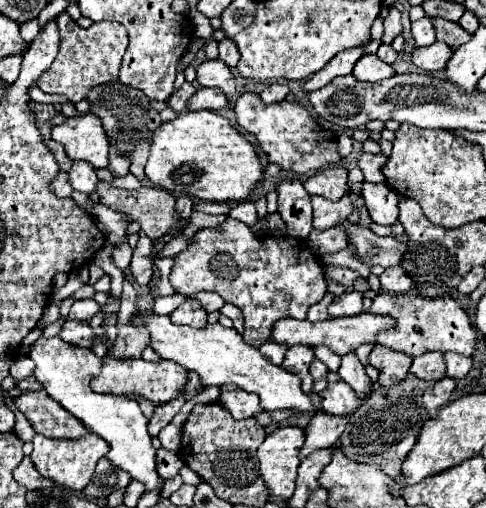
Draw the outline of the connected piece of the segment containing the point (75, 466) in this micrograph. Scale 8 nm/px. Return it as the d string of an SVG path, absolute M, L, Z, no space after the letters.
M88 433L80 439L70 439L70 441L68 439L56 441L56 439L48 439L44 435L34 435L32 445L34 445L34 451L30 457L32 457L36 469L40 471L40 475L46 475L48 479L56 481L58 485L74 489L74 491L82 491L90 483L98 459L102 459L108 453L108 443L94 433Z

